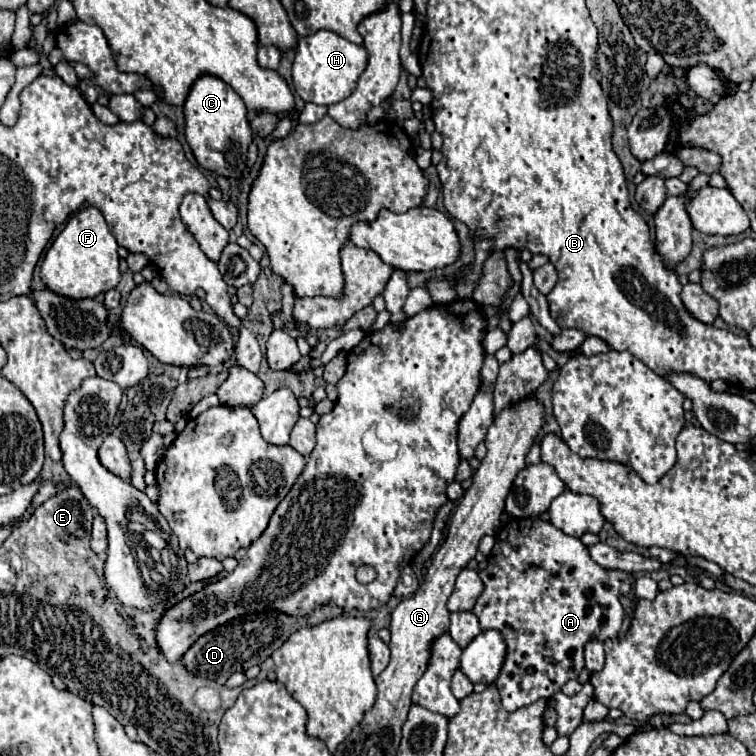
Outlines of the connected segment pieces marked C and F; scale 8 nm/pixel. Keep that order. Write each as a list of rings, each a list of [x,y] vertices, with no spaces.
[[[212,75],[198,77],[184,101],[186,119],[186,141],[192,147],[198,163],[208,169],[214,177],[222,175],[238,183],[248,171],[248,145],[252,143],[252,129],[248,121],[248,109],[242,97],[224,81]]]
[[[96,207],[78,211],[66,223],[64,231],[54,239],[42,261],[40,277],[50,291],[70,299],[94,299],[108,289],[116,289],[116,285],[120,283],[118,243]]]

